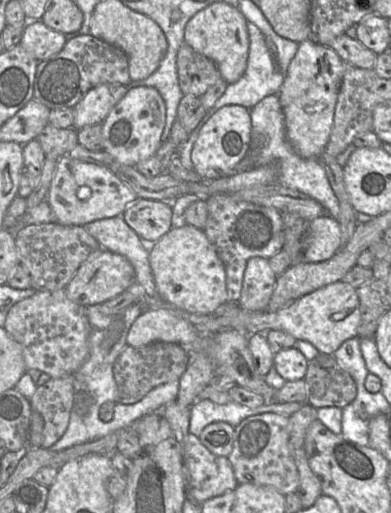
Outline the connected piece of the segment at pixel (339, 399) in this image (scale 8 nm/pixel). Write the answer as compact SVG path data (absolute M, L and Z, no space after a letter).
M319 353L309 362L304 379L308 385L307 403L316 409L343 408L356 398L354 379L338 365L333 355Z

